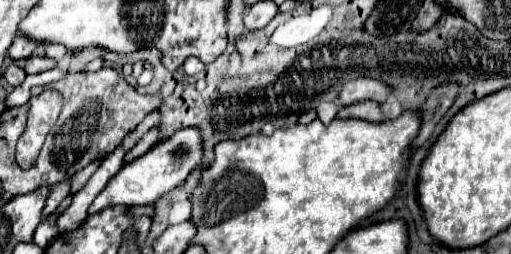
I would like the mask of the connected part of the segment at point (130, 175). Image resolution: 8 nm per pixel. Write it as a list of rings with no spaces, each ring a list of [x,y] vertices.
[[[182,129],[172,139],[158,143],[146,155],[134,159],[132,163],[124,165],[104,187],[104,191],[92,201],[88,207],[88,215],[94,215],[112,205],[150,205],[160,195],[170,193],[174,187],[184,185],[188,173],[200,163],[202,159],[202,139],[198,129]]]

